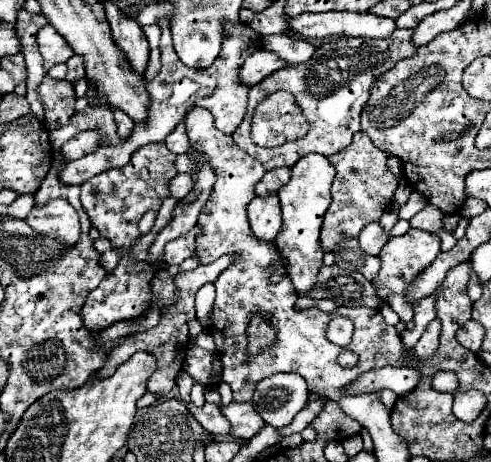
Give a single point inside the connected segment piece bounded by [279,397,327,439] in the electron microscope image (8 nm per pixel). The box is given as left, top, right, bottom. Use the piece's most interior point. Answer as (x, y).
(307, 415)

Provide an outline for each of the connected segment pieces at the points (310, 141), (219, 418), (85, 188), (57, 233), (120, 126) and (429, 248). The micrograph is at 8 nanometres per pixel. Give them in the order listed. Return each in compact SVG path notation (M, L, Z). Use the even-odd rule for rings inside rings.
M395 29L389 37L385 39L363 39L363 37L335 37L321 45L315 51L315 57L303 65L287 65L275 73L271 73L267 79L261 83L253 85L249 91L249 107L243 123L239 129L233 133L235 143L247 151L251 157L255 157L267 171L277 169L277 167L287 167L291 169L301 157L309 153L319 153L323 157L329 157L341 149L345 149L353 135L361 131L359 127L359 115L363 105L369 99L369 89L375 83L379 75L395 67L397 61L411 57L417 49L411 41L411 29ZM275 91L289 91L295 95L297 105L303 109L303 115L307 115L307 121L311 123L309 135L285 143L281 147L259 147L251 141L251 117L255 107L271 93Z
M205 403L203 407L191 407L189 405L189 411L191 415L201 423L201 427L213 435L229 435L231 433L231 423L225 419L225 415L219 411L217 405L213 403Z
M149 143L139 147L125 167L109 169L85 181L81 185L81 203L101 237L109 239L113 249L129 251L141 237L137 227L139 219L147 211L159 211L163 199L171 195L169 183L175 175L175 155L165 147L165 143Z
M51 199L47 207L33 205L25 221L39 235L45 235L63 243L63 249L71 249L79 239L77 211L65 199Z
M119 109L113 111L113 115L115 115L115 121L117 121L117 135L119 135L119 139L121 139L121 141L129 139L131 133L133 133L135 123L131 121L131 117L127 117L127 113L123 113L123 111L119 111Z
M409 229L401 237L391 237L385 243L385 247L381 249L379 257L381 257L383 267L381 267L379 275L373 279L373 285L375 285L377 295L383 299L383 303L387 303L401 317L401 321L407 323L413 319L413 305L407 303L407 299L405 299L405 289L407 289L409 281L413 277L417 277L423 269L427 269L437 255L439 255L439 239L421 229Z

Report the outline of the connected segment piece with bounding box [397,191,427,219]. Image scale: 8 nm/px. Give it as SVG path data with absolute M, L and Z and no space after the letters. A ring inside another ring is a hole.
M413 191L411 197L409 197L409 201L407 201L401 209L397 209L399 219L411 219L411 217L413 217L415 213L419 213L425 205L427 205L427 199L425 199L419 191Z

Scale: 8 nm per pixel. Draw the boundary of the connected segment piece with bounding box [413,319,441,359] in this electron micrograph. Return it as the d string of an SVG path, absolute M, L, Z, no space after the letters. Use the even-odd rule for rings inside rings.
M435 319L427 325L425 333L421 335L421 339L417 341L415 345L415 355L417 359L427 359L427 357L433 357L433 353L437 351L437 345L439 345L439 333L441 333L441 321Z

